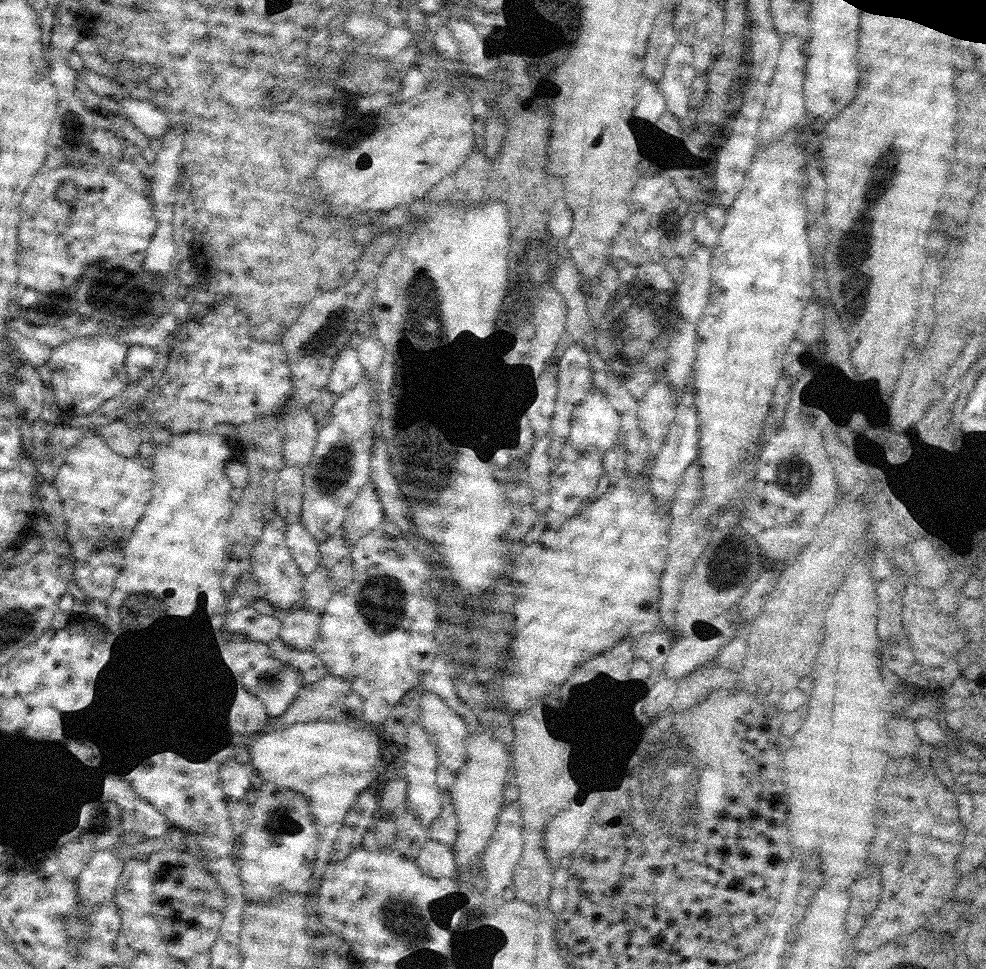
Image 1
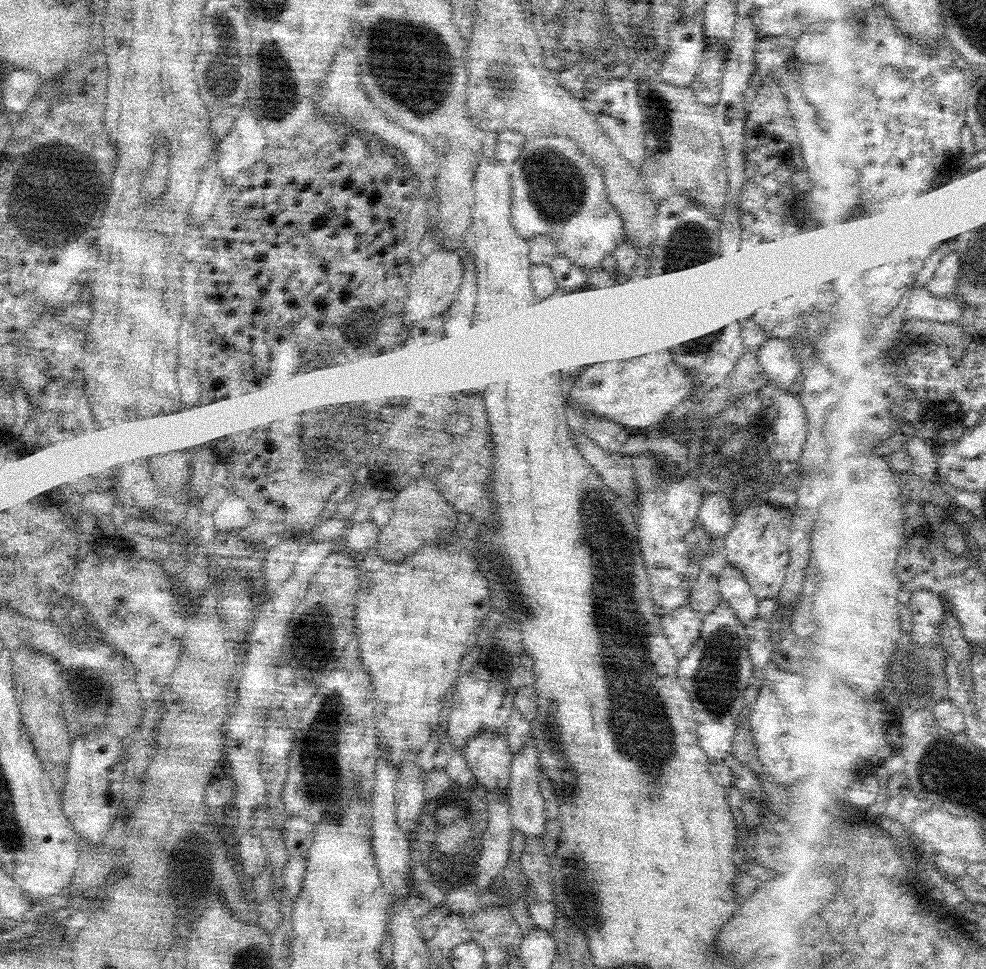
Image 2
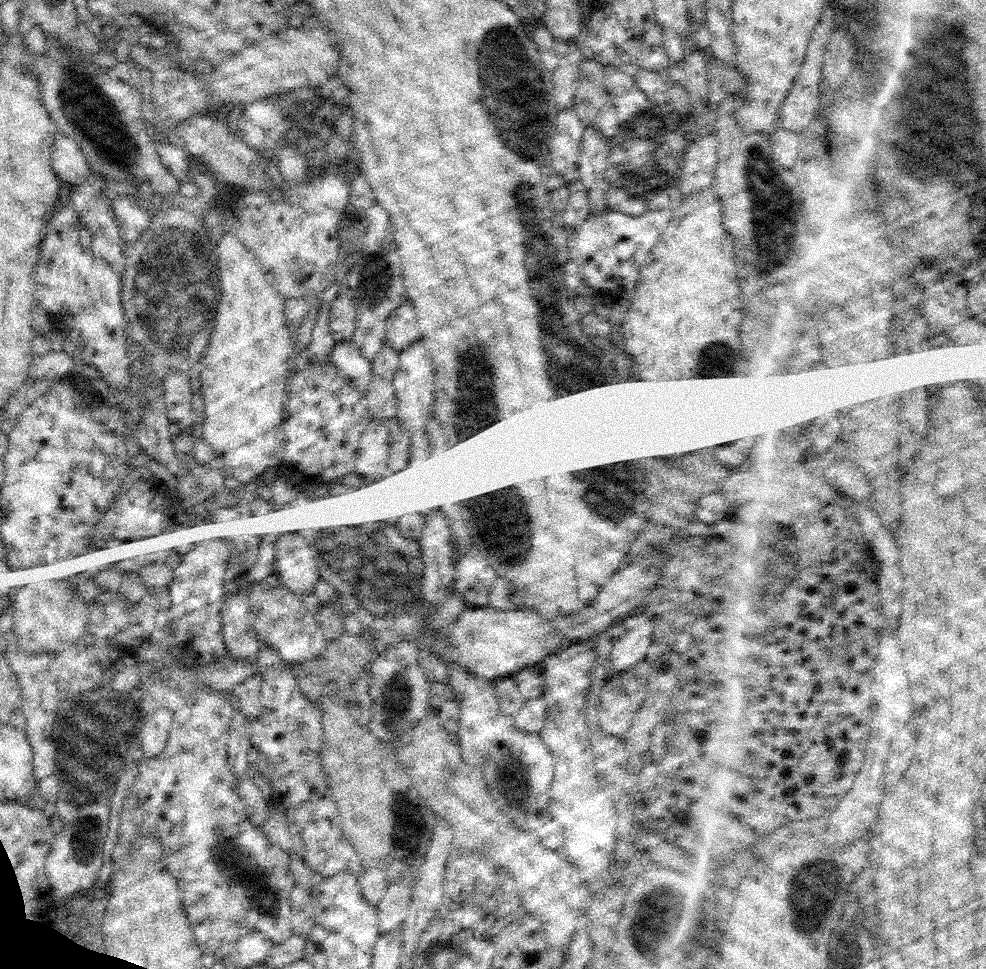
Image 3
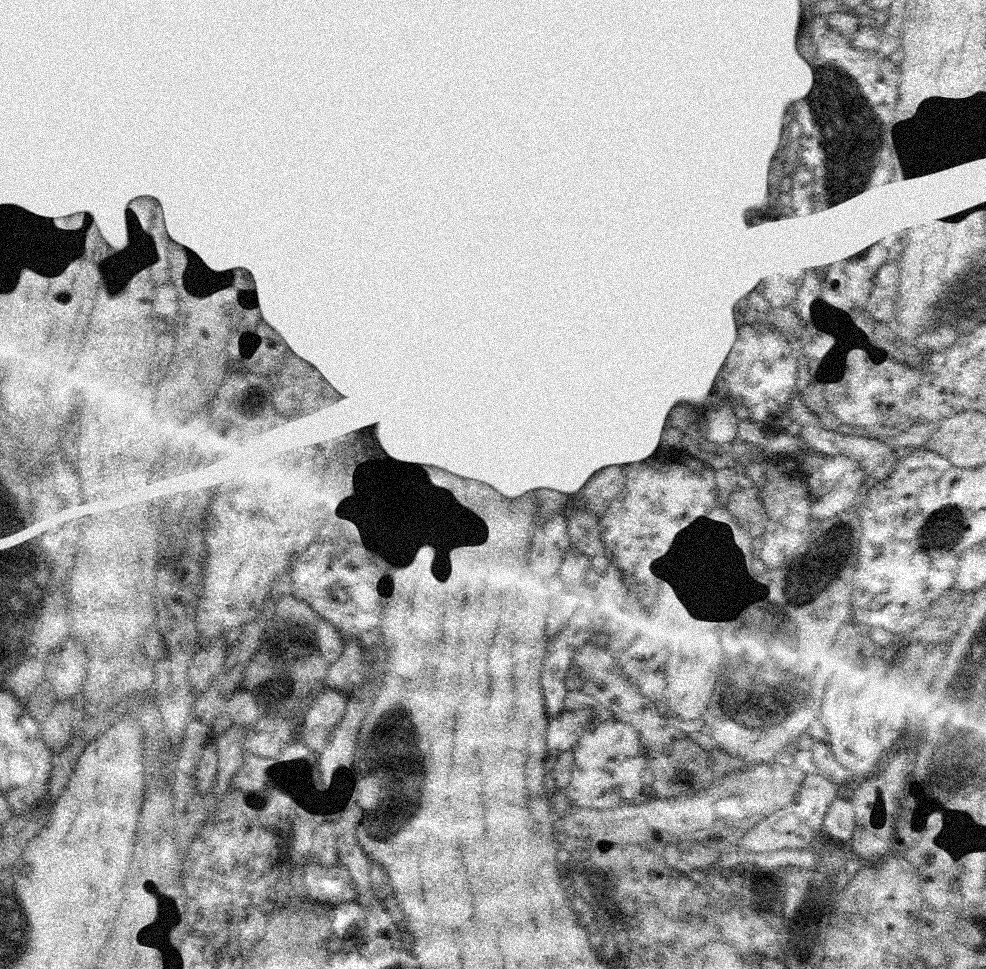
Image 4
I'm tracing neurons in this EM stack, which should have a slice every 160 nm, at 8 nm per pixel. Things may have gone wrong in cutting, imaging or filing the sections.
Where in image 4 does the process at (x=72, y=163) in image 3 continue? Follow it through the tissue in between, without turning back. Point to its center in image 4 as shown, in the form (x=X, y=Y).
(x=841, y=823)

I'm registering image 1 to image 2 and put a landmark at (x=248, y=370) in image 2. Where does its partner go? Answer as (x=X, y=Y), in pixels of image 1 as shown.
(x=743, y=800)

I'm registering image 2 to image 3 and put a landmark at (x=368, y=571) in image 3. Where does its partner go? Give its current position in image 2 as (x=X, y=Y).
(x=724, y=453)

